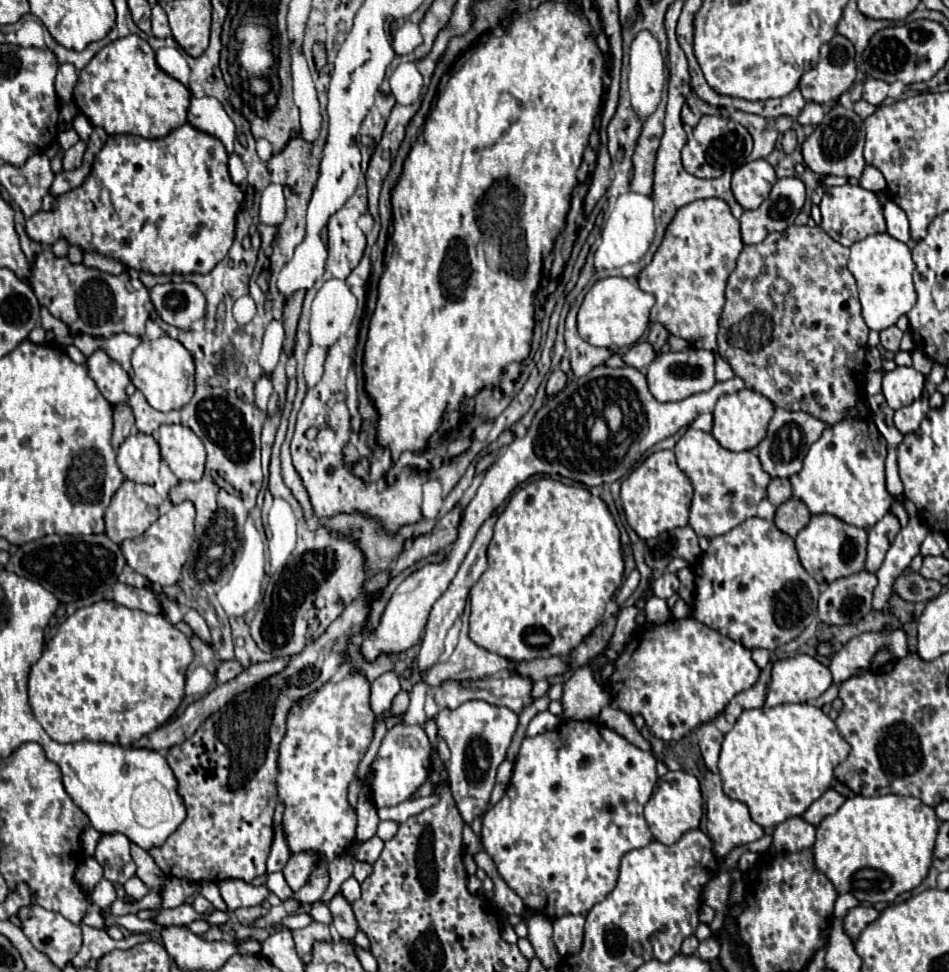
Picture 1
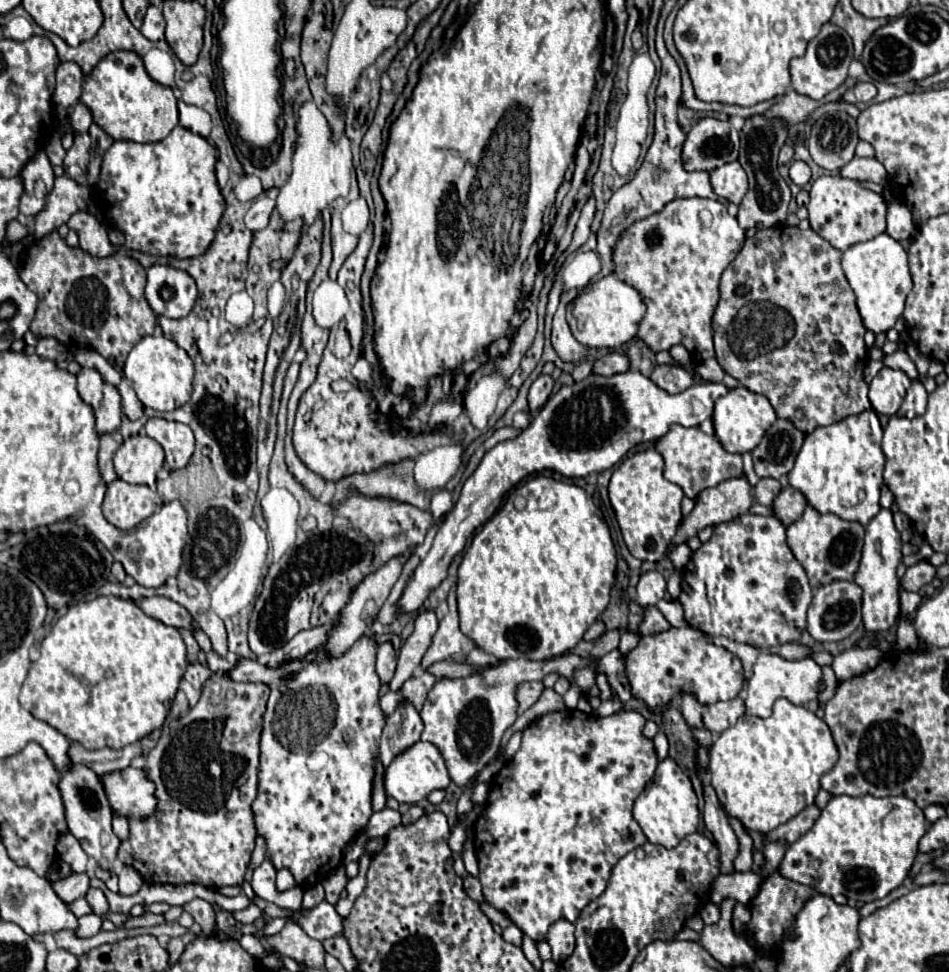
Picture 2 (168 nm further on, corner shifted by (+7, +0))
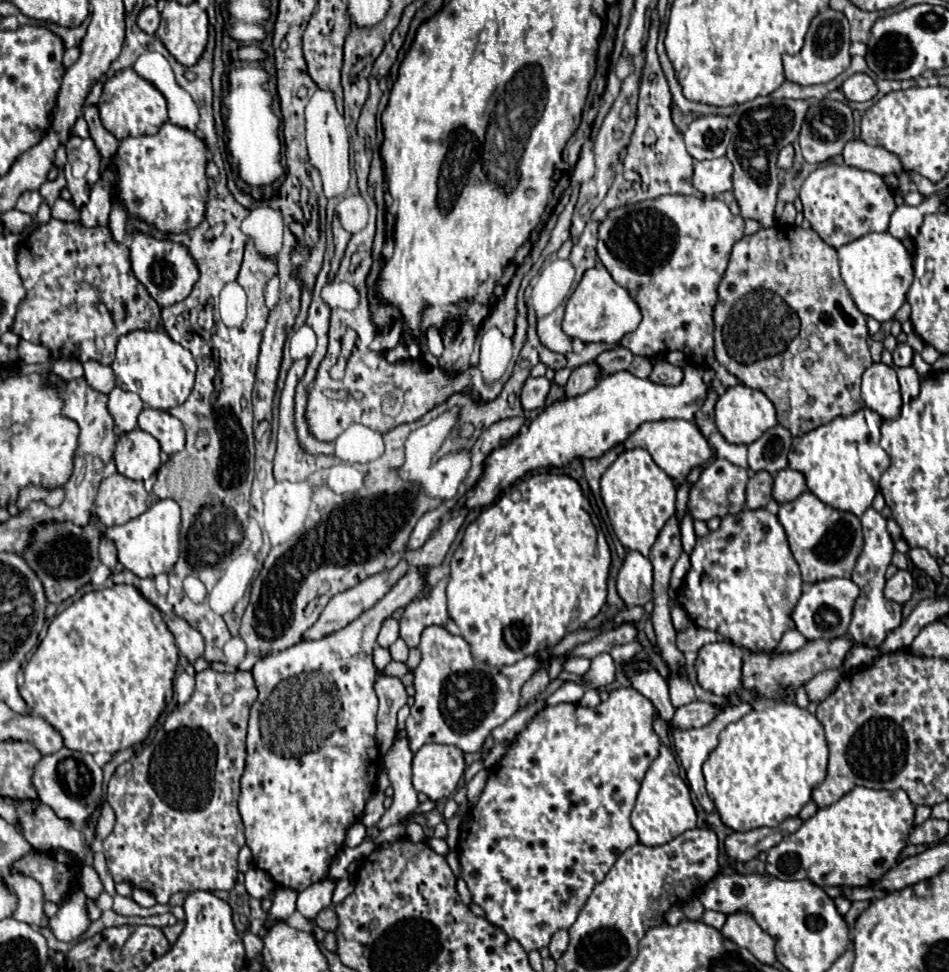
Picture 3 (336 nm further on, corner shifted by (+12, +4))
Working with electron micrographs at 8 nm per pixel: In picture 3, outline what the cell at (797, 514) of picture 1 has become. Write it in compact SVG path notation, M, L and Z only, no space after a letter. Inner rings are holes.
M786 467L784 471L780 471L774 479L774 489L772 489L772 497L784 505L794 501L798 495L802 495L806 491L806 483L804 483L804 475L800 475L798 471L792 471L790 467Z

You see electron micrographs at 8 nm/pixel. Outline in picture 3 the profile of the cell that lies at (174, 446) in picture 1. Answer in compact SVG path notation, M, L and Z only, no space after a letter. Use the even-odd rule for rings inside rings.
M144 409L138 415L138 427L142 431L150 433L160 443L160 447L166 455L184 451L184 445L186 445L184 427L170 413L160 411L160 409Z

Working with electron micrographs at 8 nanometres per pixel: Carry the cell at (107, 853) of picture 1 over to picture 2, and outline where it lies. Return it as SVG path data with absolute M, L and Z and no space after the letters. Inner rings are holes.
M75 763L73 767L69 767L69 771L61 771L59 791L65 807L67 829L79 839L83 851L89 857L93 857L103 869L113 869L113 859L117 857L117 849L121 841L111 829L113 811L109 807L105 787L101 787L99 775L95 771L89 771L89 767L81 767L79 763Z

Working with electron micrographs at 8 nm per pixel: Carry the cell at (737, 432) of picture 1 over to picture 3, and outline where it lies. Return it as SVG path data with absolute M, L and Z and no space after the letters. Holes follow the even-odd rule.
M742 383L730 387L718 401L716 401L716 429L728 443L752 443L756 441L768 427L776 425L776 411L770 399L756 389L750 389Z

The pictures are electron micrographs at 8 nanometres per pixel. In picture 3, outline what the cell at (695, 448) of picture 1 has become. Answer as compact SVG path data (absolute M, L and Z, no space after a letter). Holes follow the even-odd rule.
M668 419L668 421L656 421L656 423L644 423L638 427L638 431L634 431L626 441L624 441L626 449L646 449L654 463L676 483L682 485L686 481L686 477L690 475L692 469L696 467L706 467L710 463L710 459L714 457L714 451L708 443L708 439L700 433L700 429L696 427L696 423L690 421L682 421L682 419Z

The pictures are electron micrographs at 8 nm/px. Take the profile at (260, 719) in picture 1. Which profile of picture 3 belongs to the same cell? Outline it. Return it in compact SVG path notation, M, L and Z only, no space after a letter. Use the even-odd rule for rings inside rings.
M206 669L202 673L196 673L196 689L194 689L190 701L186 705L174 709L166 717L164 727L158 729L152 743L146 745L140 755L134 755L130 761L122 763L116 769L116 773L112 775L112 779L108 783L108 791L106 791L106 799L108 799L108 803L112 805L112 809L116 813L116 825L114 825L114 831L104 839L104 853L106 853L108 869L110 869L110 875L114 877L116 883L126 879L134 887L150 891L156 897L158 903L168 903L170 895L178 893L178 891L184 891L184 893L192 893L196 889L230 891L234 887L236 877L238 877L238 869L236 869L238 851L246 845L244 823L242 823L240 813L238 813L238 799L240 799L240 777L242 777L244 767L246 767L246 725L248 725L250 707L252 707L254 701L256 701L256 685L254 685L252 673L248 673L248 671L218 673L218 671Z

